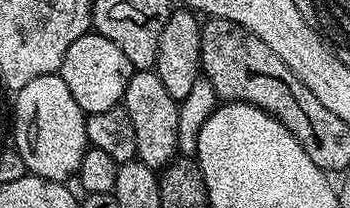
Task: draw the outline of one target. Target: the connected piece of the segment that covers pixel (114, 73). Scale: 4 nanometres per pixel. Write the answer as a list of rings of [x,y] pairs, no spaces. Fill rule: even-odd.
[[[87,33],[80,37],[80,41],[72,41],[72,45],[68,45],[68,53],[64,53],[60,74],[76,105],[80,105],[82,111],[91,115],[104,113],[125,100],[132,68],[128,57],[124,57],[124,52],[117,45],[112,45],[108,37]]]

